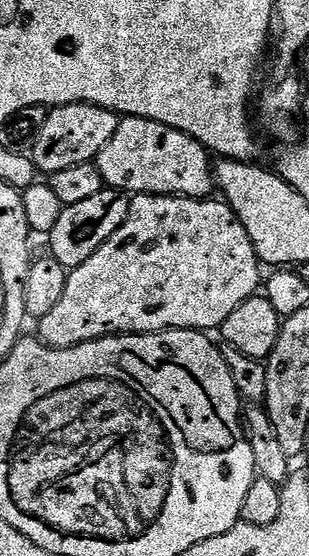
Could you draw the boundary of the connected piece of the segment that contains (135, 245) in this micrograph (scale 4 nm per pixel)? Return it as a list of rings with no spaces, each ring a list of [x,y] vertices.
[[[136,194],[129,199],[126,222],[122,222],[122,226],[118,226],[116,233],[105,244],[98,246],[98,250],[94,250],[94,254],[90,254],[90,258],[86,258],[86,262],[82,262],[82,266],[69,271],[66,290],[62,290],[62,302],[58,302],[58,306],[54,306],[54,310],[50,310],[50,314],[46,314],[38,321],[38,328],[40,328],[38,336],[49,348],[73,348],[91,340],[101,340],[103,336],[115,336],[117,334],[166,332],[169,328],[190,328],[193,330],[209,330],[208,328],[212,328],[212,330],[216,330],[219,329],[222,322],[226,322],[226,318],[230,318],[230,313],[233,310],[238,310],[238,306],[242,306],[242,302],[246,302],[252,296],[257,295],[262,284],[260,271],[262,271],[262,265],[260,259],[256,257],[254,246],[250,242],[250,234],[246,234],[242,222],[238,222],[238,218],[230,205],[216,198],[192,200],[189,196]]]

